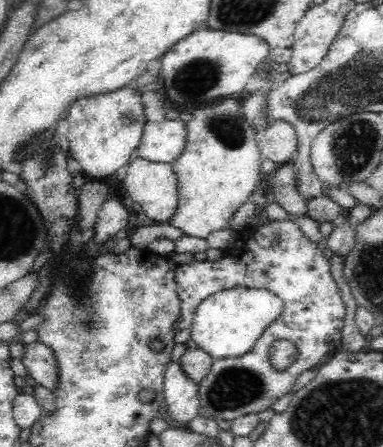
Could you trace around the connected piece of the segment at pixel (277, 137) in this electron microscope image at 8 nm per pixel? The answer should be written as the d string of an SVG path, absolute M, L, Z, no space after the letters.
M270 122L259 138L258 147L264 159L286 164L298 150L297 132L289 122Z

